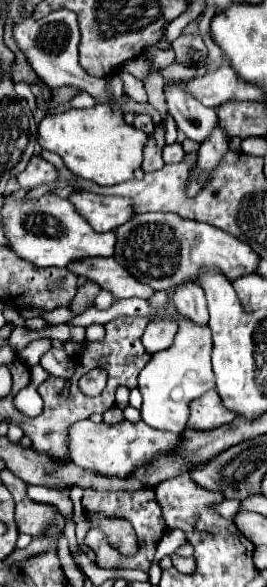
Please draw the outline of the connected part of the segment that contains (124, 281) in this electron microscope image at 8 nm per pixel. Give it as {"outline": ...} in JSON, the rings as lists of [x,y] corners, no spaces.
{"outline":[[[114,258],[72,260],[66,268],[78,276],[94,280],[96,284],[100,284],[100,288],[112,292],[114,298],[138,296],[146,300],[148,296],[152,296],[152,288],[128,276],[128,272],[124,272],[124,268],[120,268],[120,264],[116,264]]]}

